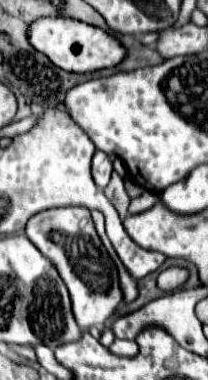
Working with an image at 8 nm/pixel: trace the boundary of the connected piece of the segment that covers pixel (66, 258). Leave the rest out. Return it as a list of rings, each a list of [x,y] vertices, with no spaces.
[[[60,207],[40,211],[28,221],[26,235],[42,255],[54,261],[60,277],[68,287],[72,313],[78,321],[78,327],[90,329],[94,325],[108,323],[118,305],[122,305],[124,295],[120,289],[116,265],[96,235],[90,211],[86,207]]]

